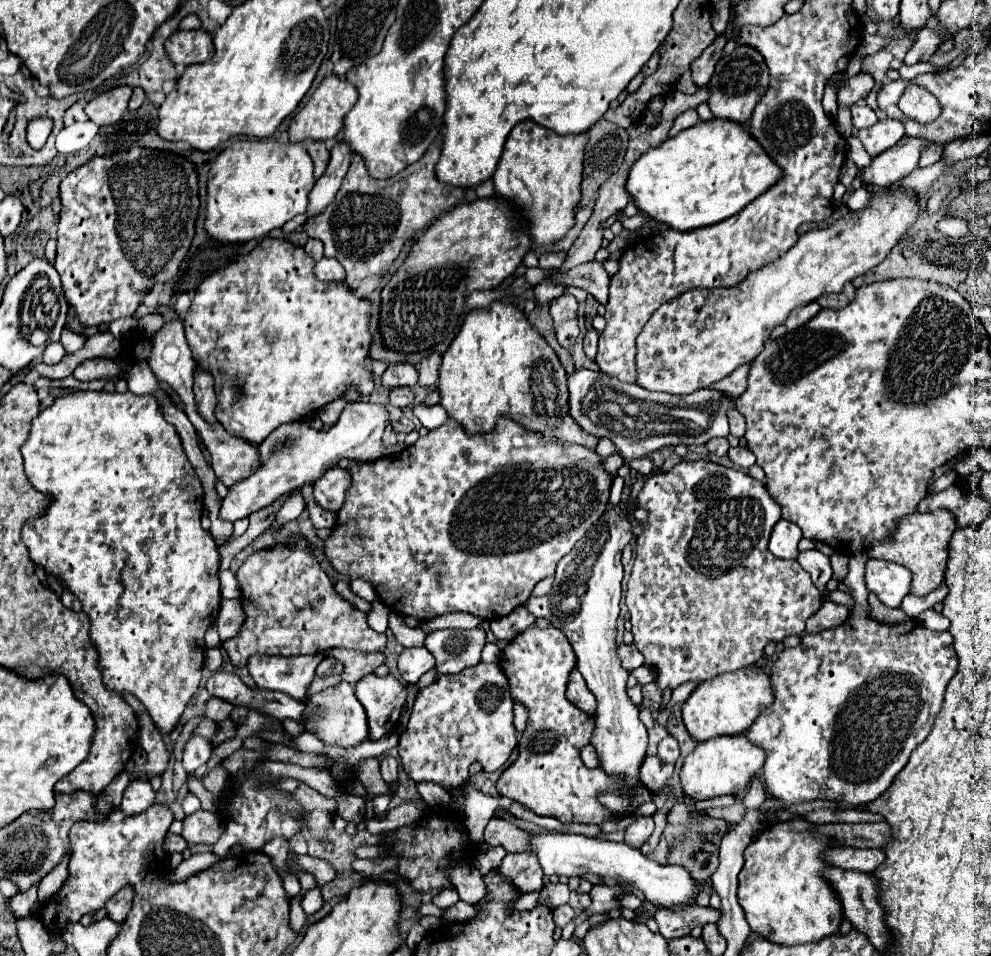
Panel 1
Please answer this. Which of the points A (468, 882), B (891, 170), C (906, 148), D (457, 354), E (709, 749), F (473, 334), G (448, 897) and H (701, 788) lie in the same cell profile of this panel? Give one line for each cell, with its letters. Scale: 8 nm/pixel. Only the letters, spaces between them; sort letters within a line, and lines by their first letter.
A
B C
D F
E H
G

